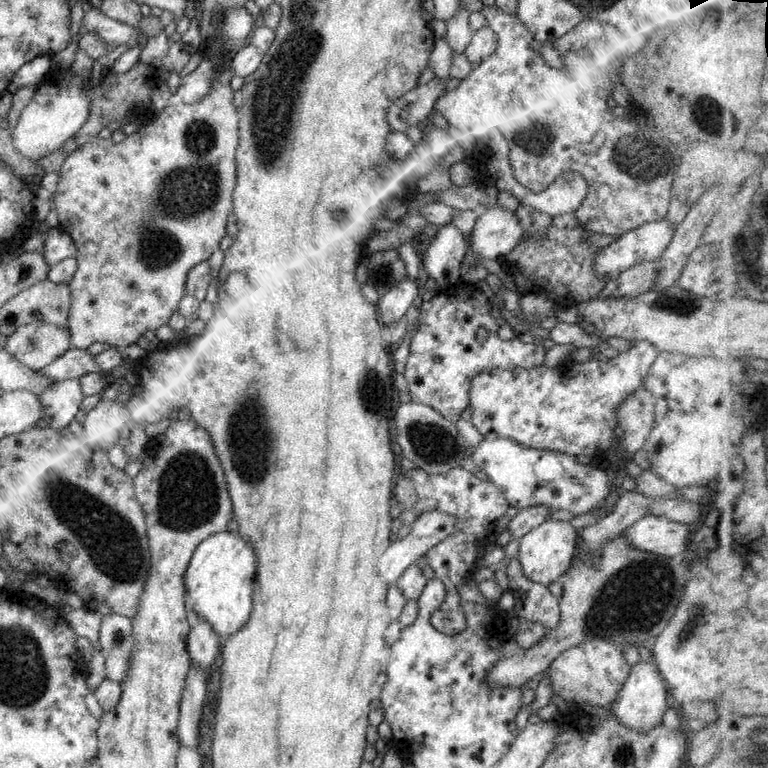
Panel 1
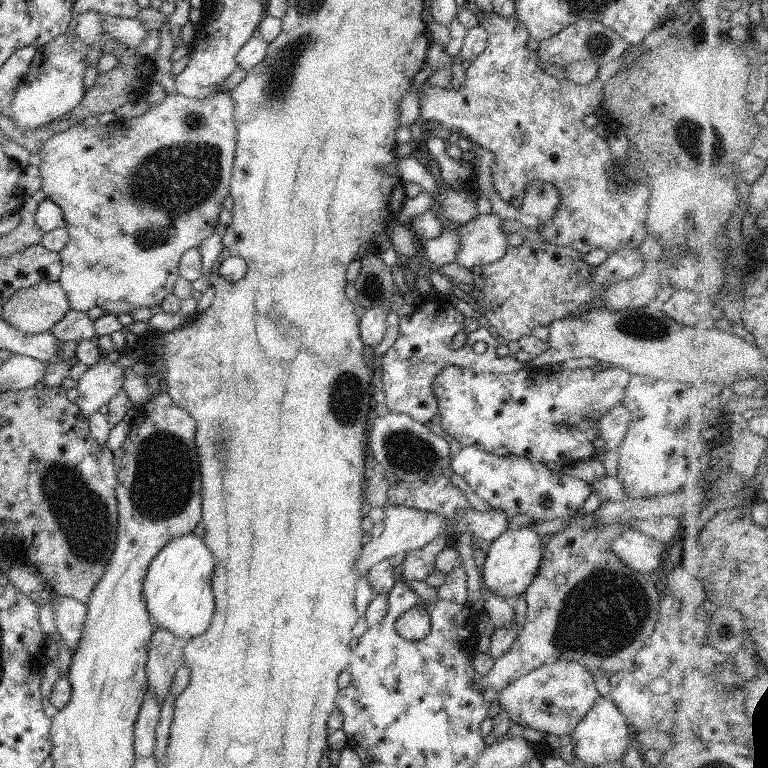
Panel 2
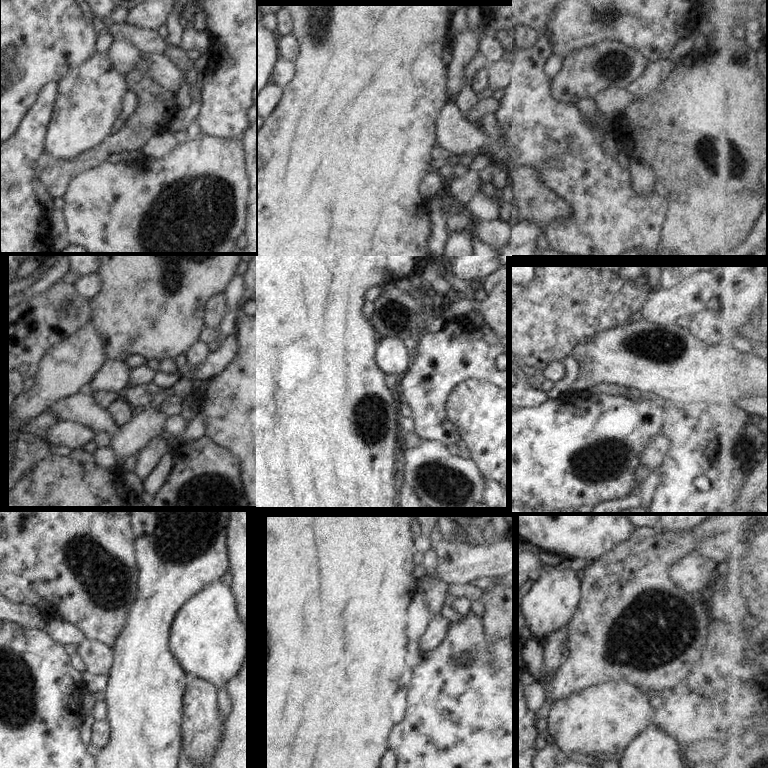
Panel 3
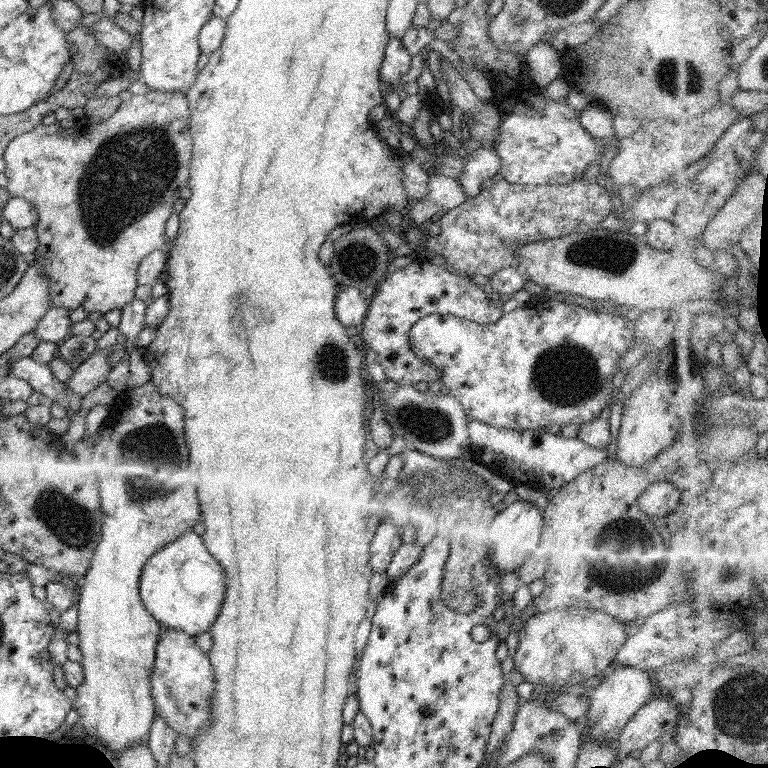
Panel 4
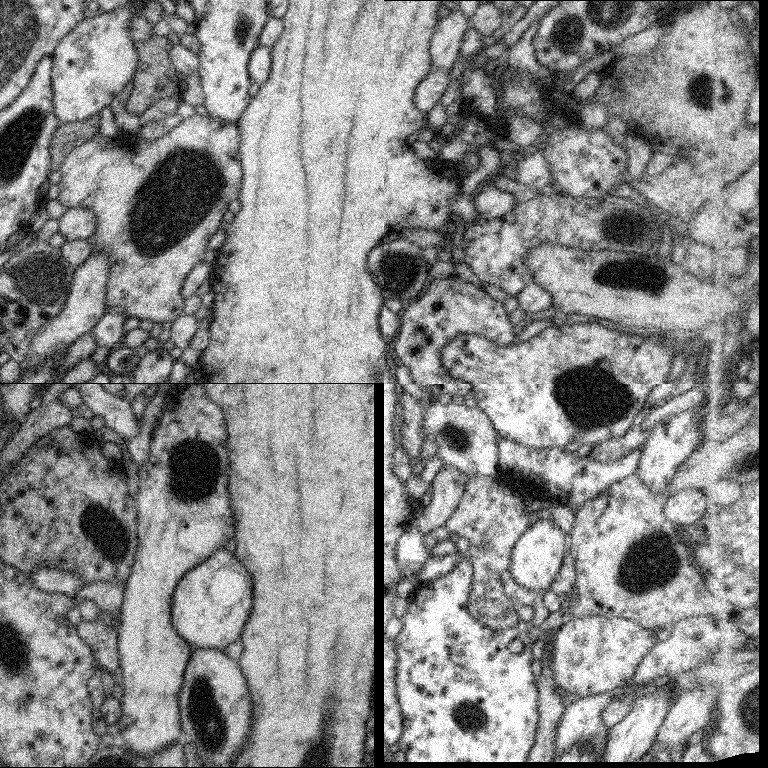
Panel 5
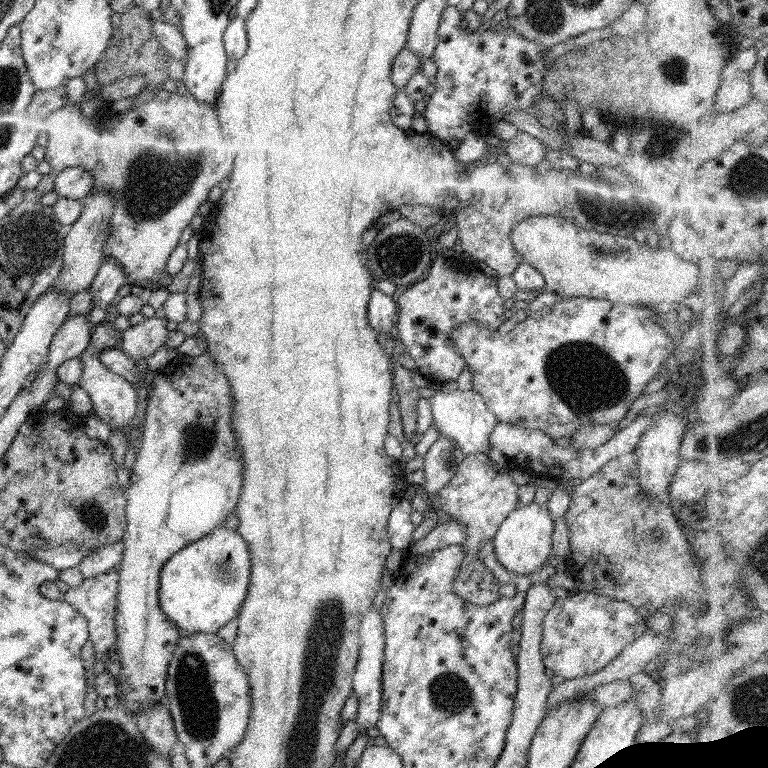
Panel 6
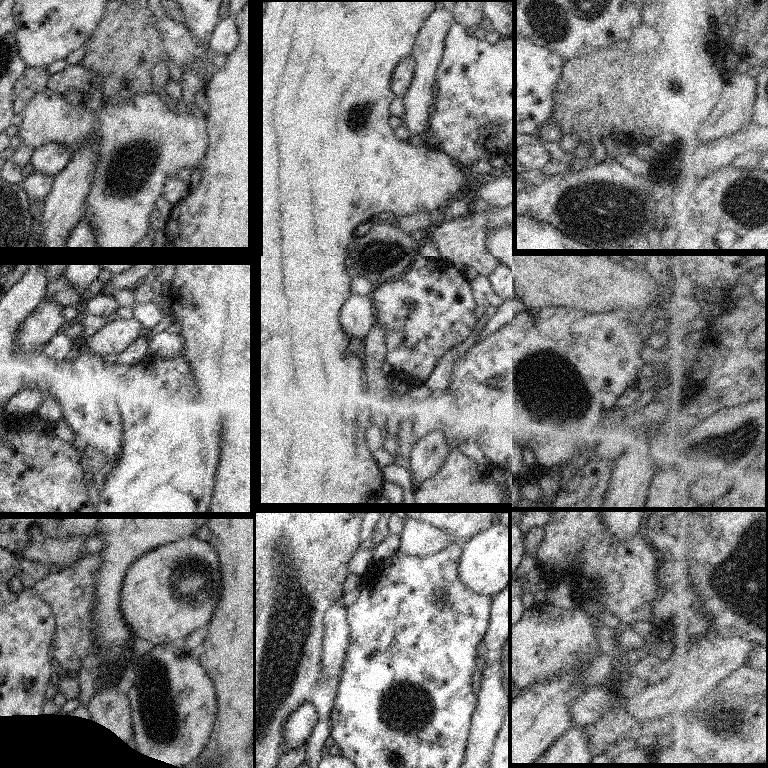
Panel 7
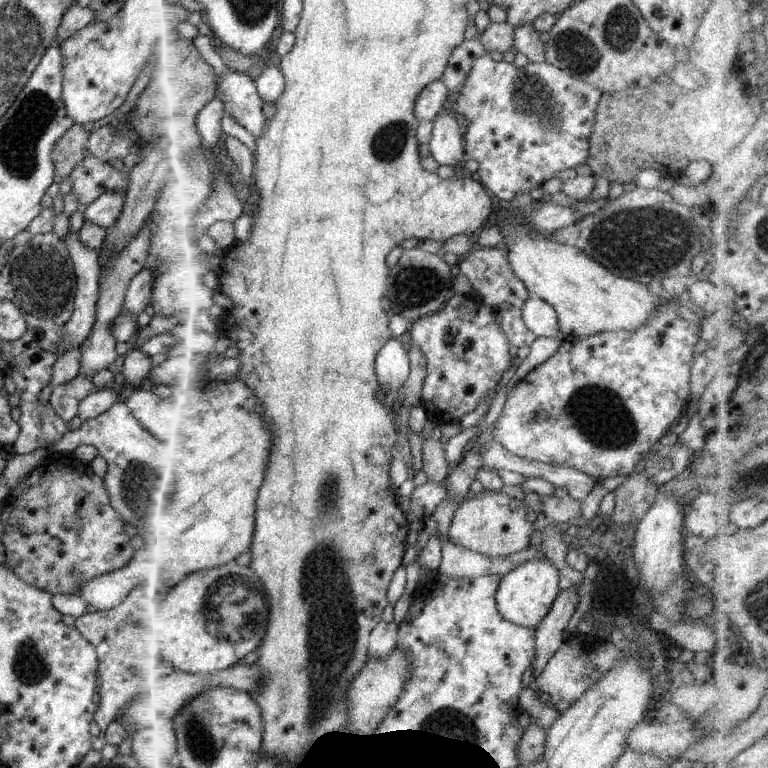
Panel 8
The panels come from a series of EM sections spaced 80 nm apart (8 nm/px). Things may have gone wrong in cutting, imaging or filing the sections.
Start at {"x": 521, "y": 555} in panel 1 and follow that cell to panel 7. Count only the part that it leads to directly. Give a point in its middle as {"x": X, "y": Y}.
{"x": 489, "y": 560}

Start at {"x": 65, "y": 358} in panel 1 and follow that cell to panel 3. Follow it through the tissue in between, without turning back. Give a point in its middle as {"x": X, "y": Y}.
{"x": 112, "y": 376}

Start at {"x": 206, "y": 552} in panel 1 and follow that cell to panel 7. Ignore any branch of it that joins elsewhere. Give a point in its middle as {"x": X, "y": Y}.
{"x": 167, "y": 594}

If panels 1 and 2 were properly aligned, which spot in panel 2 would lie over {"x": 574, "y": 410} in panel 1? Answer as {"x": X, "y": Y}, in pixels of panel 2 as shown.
{"x": 545, "y": 417}

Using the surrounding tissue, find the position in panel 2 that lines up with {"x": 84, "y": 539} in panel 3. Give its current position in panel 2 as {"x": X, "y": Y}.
{"x": 69, "y": 475}

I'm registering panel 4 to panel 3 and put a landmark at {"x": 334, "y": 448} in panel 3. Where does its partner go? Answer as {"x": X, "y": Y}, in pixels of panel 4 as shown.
{"x": 289, "y": 395}

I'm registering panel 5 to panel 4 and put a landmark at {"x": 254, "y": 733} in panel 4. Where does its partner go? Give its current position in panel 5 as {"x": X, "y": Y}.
{"x": 279, "y": 732}

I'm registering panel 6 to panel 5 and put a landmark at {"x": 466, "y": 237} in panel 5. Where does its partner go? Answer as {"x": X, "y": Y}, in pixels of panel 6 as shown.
{"x": 462, "y": 218}

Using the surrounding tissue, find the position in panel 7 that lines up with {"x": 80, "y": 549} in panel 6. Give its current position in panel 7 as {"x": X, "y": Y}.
{"x": 48, "y": 548}

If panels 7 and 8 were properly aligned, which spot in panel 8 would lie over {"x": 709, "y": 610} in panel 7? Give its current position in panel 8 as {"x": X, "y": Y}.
{"x": 749, "y": 635}

